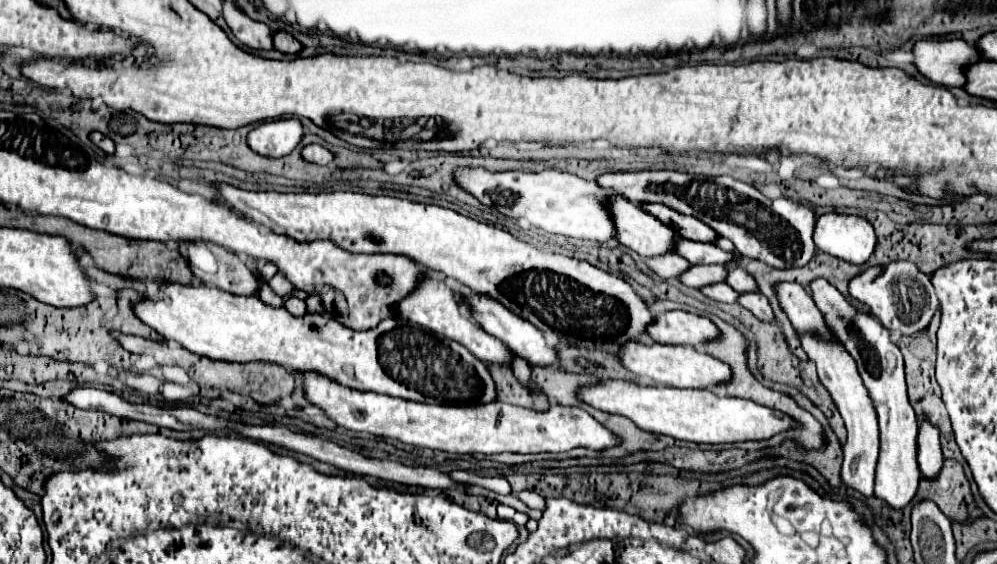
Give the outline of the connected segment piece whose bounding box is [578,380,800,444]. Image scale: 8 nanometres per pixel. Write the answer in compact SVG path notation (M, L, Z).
M602 380L596 386L582 388L578 396L598 410L630 418L642 430L696 444L736 444L748 440L768 440L780 432L796 430L800 426L792 416L780 410L756 404L752 400L716 394L712 390L680 390L664 386L640 386L632 380Z

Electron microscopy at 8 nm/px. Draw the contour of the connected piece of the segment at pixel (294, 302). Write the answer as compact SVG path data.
M291 297L286 300L284 308L294 314L294 316L304 316L306 314L306 302L305 300L300 300L300 298Z

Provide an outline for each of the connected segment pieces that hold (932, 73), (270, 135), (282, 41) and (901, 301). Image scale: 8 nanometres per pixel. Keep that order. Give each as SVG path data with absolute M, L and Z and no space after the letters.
M918 40L914 44L916 70L938 86L964 86L964 66L980 60L978 50L964 40Z
M280 118L258 124L248 134L248 146L268 158L280 158L290 154L302 140L304 130L298 118Z
M278 32L274 34L274 46L276 50L280 50L282 54L298 54L302 50L302 44L290 36L288 32Z
M896 260L886 266L870 266L864 272L856 274L848 282L848 292L854 300L860 304L866 304L870 312L888 328L896 330L904 336L910 336L914 332L924 330L936 308L938 308L938 298L934 294L934 288L930 284L930 278L922 274L912 262L908 260Z

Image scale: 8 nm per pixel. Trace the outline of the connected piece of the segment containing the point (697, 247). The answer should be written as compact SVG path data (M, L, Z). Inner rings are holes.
M682 238L676 242L674 254L680 254L686 258L690 264L726 264L734 260L734 252L724 252L714 244L704 244L704 242L688 242Z

